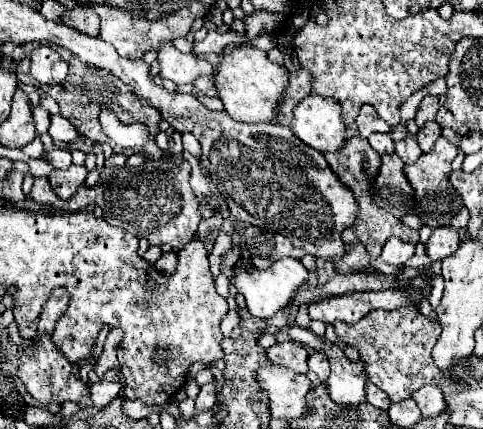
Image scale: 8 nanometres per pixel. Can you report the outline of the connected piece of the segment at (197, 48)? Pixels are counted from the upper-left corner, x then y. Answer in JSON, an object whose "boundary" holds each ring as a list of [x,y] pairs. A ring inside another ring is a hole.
{"boundary":[[[211,30],[211,32],[205,36],[205,40],[201,40],[201,42],[193,42],[193,50],[191,50],[191,54],[195,54],[195,56],[207,54],[207,52],[221,54],[221,50],[223,50],[227,44],[231,44],[231,42],[241,44],[241,42],[245,42],[245,40],[249,40],[249,38],[247,38],[247,36],[245,36],[245,38],[239,38],[239,36],[233,34],[233,32],[219,34],[219,32]]]}

